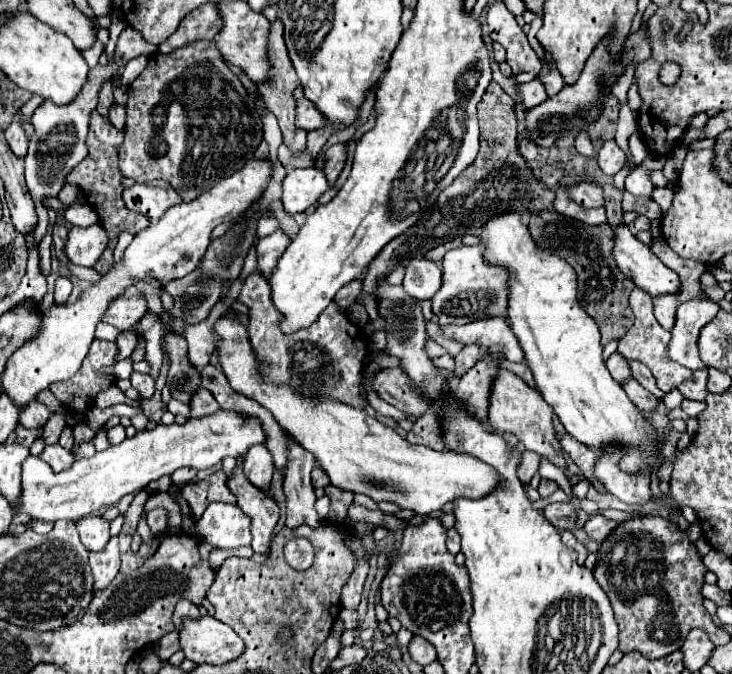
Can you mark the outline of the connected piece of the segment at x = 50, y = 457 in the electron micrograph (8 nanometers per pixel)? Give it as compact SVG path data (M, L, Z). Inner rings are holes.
M59 444L45 446L45 450L43 450L39 456L41 456L41 460L45 460L49 466L53 466L53 470L65 470L65 468L69 468L69 466L75 462L73 452L61 448Z

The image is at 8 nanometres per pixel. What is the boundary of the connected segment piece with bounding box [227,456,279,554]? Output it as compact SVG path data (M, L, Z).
M243 456L237 458L237 466L233 474L227 478L229 490L233 490L237 498L237 506L251 518L251 534L253 534L253 552L267 554L269 542L273 536L273 528L279 520L279 506L271 496L263 490L255 488L243 474Z

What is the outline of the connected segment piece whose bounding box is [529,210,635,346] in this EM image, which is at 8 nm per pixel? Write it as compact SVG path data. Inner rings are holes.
M545 210L541 214L531 216L529 232L541 250L561 256L577 272L577 298L581 308L597 322L601 330L601 344L605 346L611 340L621 340L621 336L629 330L629 326L633 326L633 312L627 304L627 298L635 288L635 282L621 274L611 256L613 246L611 226L609 224L589 226L565 218L555 210Z

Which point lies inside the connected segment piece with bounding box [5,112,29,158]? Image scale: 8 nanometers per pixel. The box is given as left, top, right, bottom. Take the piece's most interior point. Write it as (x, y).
(15, 135)

